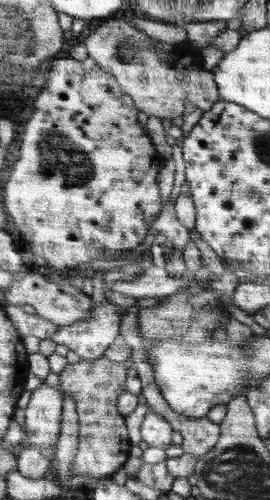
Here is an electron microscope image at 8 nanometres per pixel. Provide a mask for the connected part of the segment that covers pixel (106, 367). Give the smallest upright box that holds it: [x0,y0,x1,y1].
[57,356,130,477]

